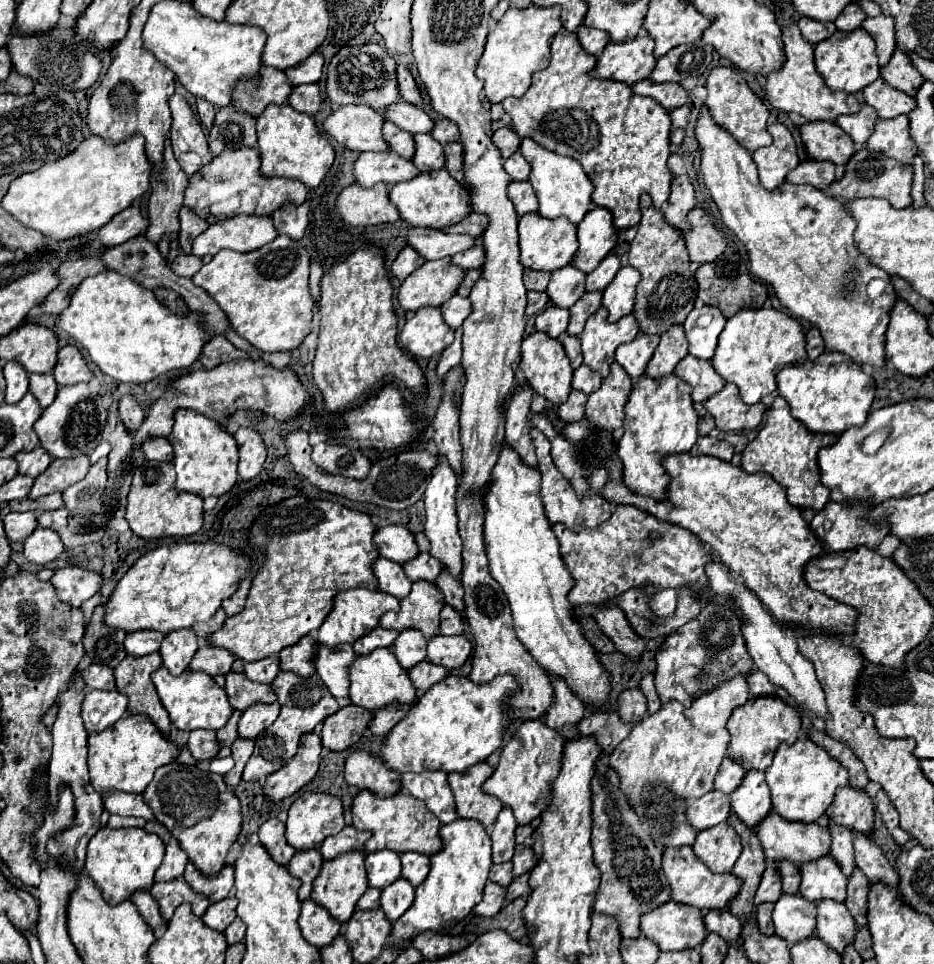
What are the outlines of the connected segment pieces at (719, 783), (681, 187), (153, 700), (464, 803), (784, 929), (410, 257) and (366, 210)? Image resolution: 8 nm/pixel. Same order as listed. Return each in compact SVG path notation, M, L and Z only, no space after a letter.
M726 758L720 764L720 770L716 774L714 788L720 790L720 792L724 792L724 794L730 794L734 788L738 788L738 784L744 778L744 774L746 774L746 770L740 764L734 764L734 760Z
M686 174L682 176L674 176L672 180L672 194L668 200L668 206L664 210L664 220L668 224L672 224L674 228L688 228L686 222L686 214L696 206L696 198L694 198L694 188L690 184L690 178Z
M158 652L148 656L126 656L122 664L114 668L114 678L118 692L128 696L128 712L130 714L146 714L152 724L168 738L170 736L170 720L168 712L162 708L156 688L152 684L152 672L162 666L162 658Z
M486 762L474 764L464 772L450 772L448 784L454 792L456 812L460 818L474 818L482 822L486 828L494 824L498 812L502 810L502 802L496 796L486 796L482 792L482 784L492 776L492 768Z
M784 894L774 904L772 912L774 930L780 938L784 938L790 946L798 940L814 934L816 926L816 904L802 898L800 894Z
M406 246L406 248L400 250L400 254L396 256L396 260L392 262L392 268L390 270L392 270L392 274L398 280L406 280L422 264L424 264L424 258L416 250L412 250L410 246Z
M350 184L338 194L334 210L348 226L376 226L400 218L388 198L386 184L376 184L372 188Z

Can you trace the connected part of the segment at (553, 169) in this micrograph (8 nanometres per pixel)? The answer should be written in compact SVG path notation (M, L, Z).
M524 138L520 144L520 154L530 162L532 172L528 182L532 184L536 196L538 196L538 212L544 218L568 218L572 224L578 224L584 214L590 210L590 194L594 190L590 178L586 176L586 172L582 170L582 166L574 160L574 158L566 158L560 156L556 152L550 152L546 148L542 148L540 144L536 144L530 138Z

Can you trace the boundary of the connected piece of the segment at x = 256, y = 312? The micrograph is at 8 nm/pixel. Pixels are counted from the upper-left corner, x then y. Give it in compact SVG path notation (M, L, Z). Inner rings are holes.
M278 236L246 254L220 250L192 276L192 282L218 302L238 336L248 340L254 348L260 352L288 352L298 348L304 336L312 330L308 266L310 256L300 242L294 242L288 236Z

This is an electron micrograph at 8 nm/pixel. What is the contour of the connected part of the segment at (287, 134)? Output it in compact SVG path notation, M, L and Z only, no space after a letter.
M270 104L258 118L258 152L262 176L300 178L308 188L316 188L334 162L334 148L320 136L312 118L288 104Z

